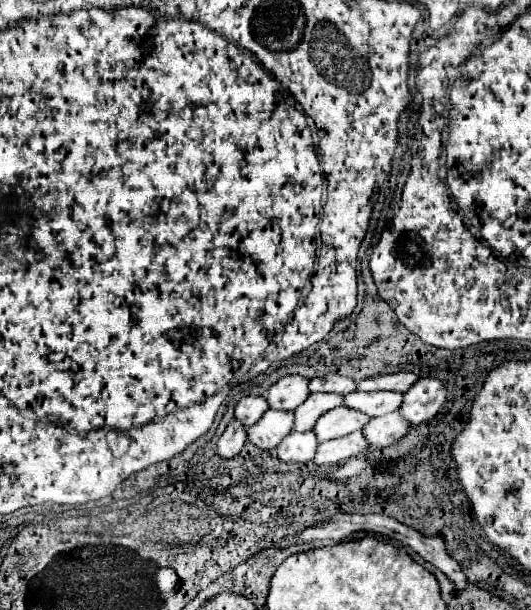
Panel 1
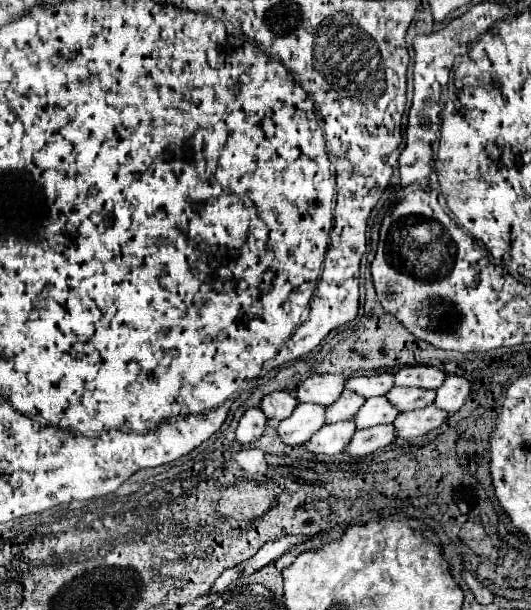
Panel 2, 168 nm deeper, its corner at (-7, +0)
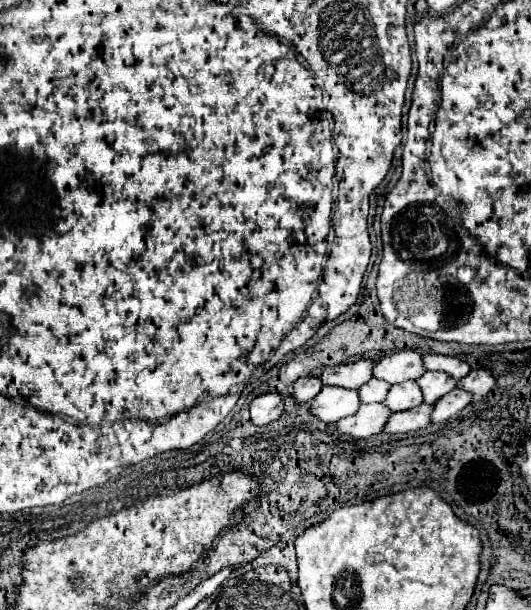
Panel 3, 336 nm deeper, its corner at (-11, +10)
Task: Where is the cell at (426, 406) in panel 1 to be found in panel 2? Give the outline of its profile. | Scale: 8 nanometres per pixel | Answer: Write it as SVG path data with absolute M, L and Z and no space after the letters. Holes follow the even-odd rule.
M448 374L448 378L436 390L434 406L440 406L442 410L448 410L448 414L454 414L468 396L470 396L470 382L462 376Z

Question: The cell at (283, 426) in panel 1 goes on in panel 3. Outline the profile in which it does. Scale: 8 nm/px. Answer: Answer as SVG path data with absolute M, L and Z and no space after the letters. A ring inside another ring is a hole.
M324 386L322 392L310 402L310 408L312 414L318 416L322 422L332 424L356 412L356 408L360 408L360 396L358 390Z

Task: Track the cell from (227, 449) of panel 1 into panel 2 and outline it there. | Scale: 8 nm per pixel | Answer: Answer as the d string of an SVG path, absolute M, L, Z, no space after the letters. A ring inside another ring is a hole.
M260 408L246 410L238 428L236 428L236 442L238 444L250 444L250 442L258 440L264 432L264 426L266 426L266 418L260 412Z

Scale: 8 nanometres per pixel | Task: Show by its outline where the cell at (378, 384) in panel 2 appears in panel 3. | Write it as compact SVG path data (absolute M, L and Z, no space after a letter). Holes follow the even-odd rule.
M402 350L390 356L384 356L376 368L374 368L374 378L386 380L388 384L400 384L406 380L416 380L426 372L422 354L414 350Z

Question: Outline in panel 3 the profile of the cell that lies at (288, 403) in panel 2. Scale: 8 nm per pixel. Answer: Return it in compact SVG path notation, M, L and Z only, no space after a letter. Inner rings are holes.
M300 378L300 380L296 380L296 384L294 384L294 394L292 394L292 396L294 396L298 402L310 402L310 400L316 398L316 394L320 392L322 386L324 386L324 384L322 384L320 378Z

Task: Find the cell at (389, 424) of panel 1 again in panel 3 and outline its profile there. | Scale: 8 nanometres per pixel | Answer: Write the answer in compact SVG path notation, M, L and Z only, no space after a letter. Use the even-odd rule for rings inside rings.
M454 388L452 392L448 392L444 398L440 398L440 400L434 404L432 422L434 422L434 424L446 422L450 416L458 414L458 412L464 410L468 404L472 404L472 400L474 400L472 392L464 392L464 388Z

